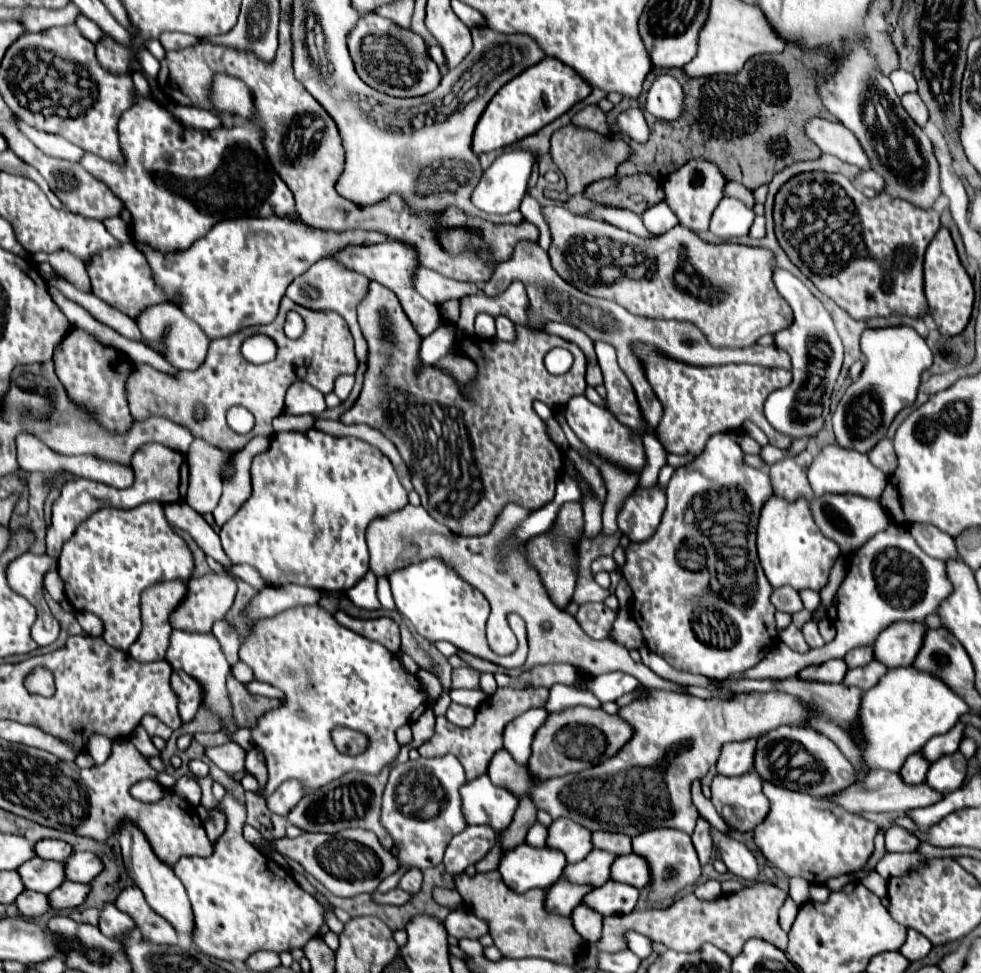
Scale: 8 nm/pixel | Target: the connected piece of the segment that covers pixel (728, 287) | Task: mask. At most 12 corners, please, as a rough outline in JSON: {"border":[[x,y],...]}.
{"border":[[548,205],[556,273],[716,347],[792,325],[768,249]]}

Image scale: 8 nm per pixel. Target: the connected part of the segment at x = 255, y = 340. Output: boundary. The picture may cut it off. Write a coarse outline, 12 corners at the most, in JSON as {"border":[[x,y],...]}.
{"border":[[264,335],[242,343],[242,355],[254,364],[272,361],[277,346]]}

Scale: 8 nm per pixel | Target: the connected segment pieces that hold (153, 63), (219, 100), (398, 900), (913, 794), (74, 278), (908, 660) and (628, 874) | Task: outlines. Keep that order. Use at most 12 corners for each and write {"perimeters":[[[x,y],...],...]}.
{"perimeters":[[[140,49],[138,61],[148,77],[156,79],[160,63],[148,49]],[[236,77],[214,79],[212,101],[242,121],[254,113],[248,87]],[[398,887],[372,893],[372,901],[378,905],[404,905],[410,895]],[[870,771],[824,797],[850,813],[928,807],[944,795]],[[68,251],[50,255],[50,265],[76,289],[90,291],[84,263]],[[890,625],[874,643],[886,669],[912,665],[924,625]],[[636,853],[616,857],[610,879],[642,889],[648,865]]]}

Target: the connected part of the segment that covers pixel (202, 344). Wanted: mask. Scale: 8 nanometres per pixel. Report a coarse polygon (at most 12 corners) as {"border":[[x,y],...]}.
{"border":[[160,303],[136,319],[146,343],[196,370],[210,339],[176,305]]}

